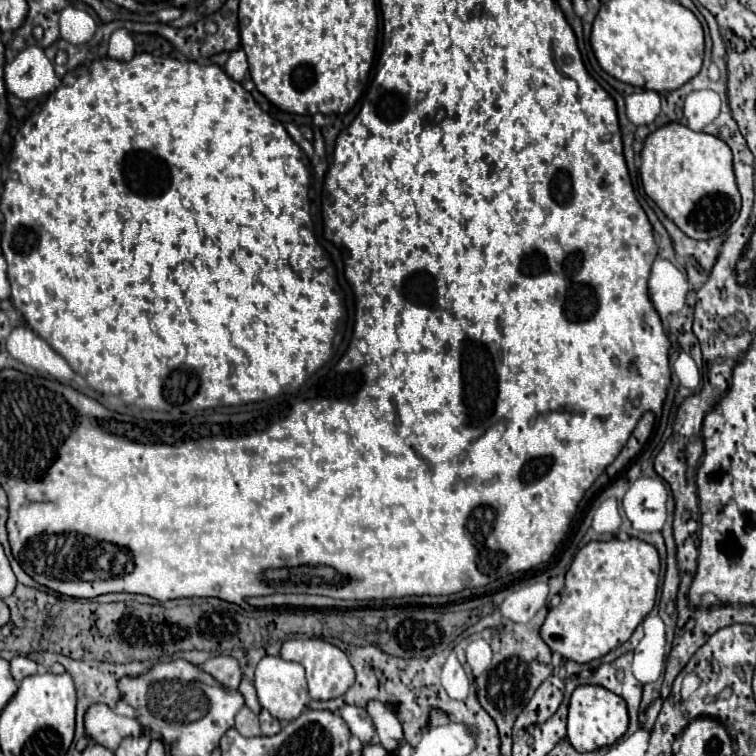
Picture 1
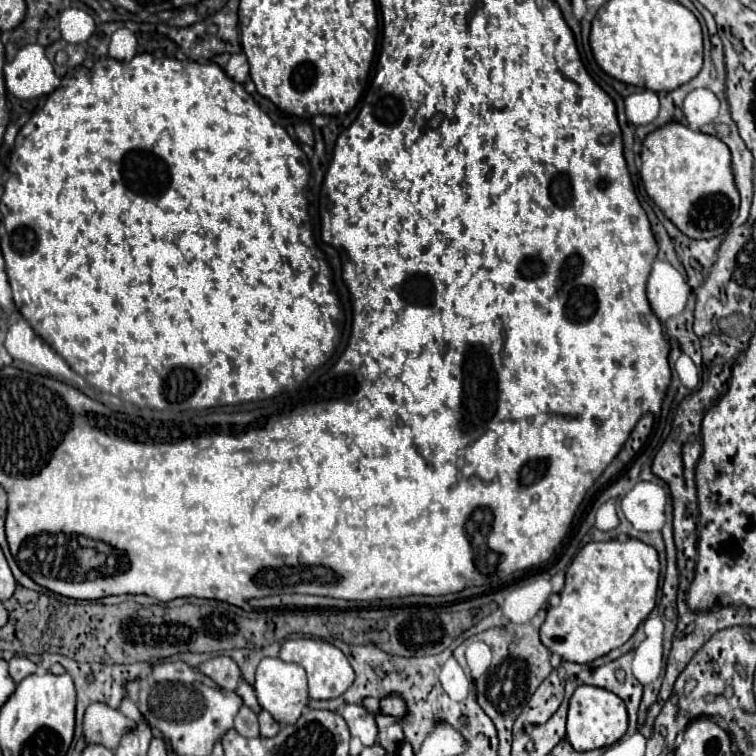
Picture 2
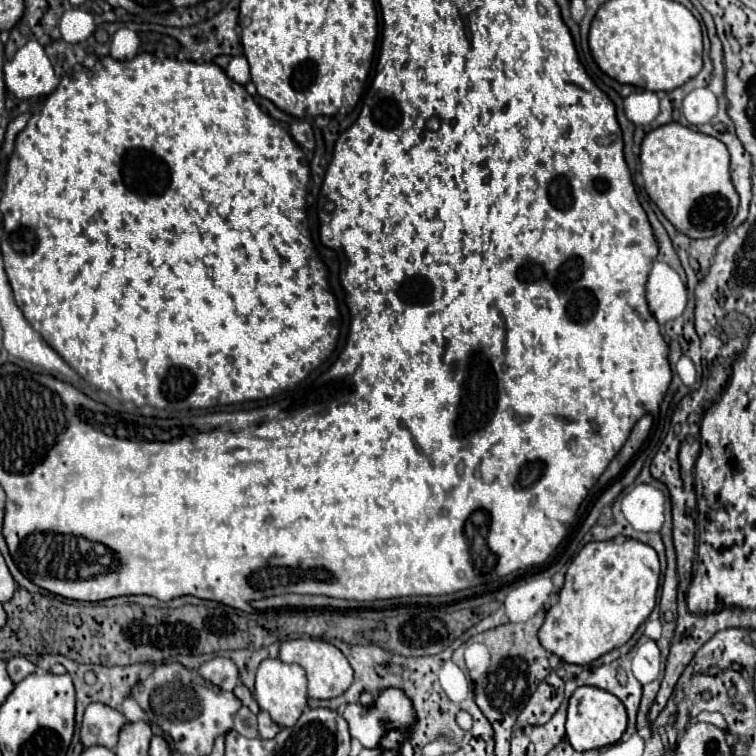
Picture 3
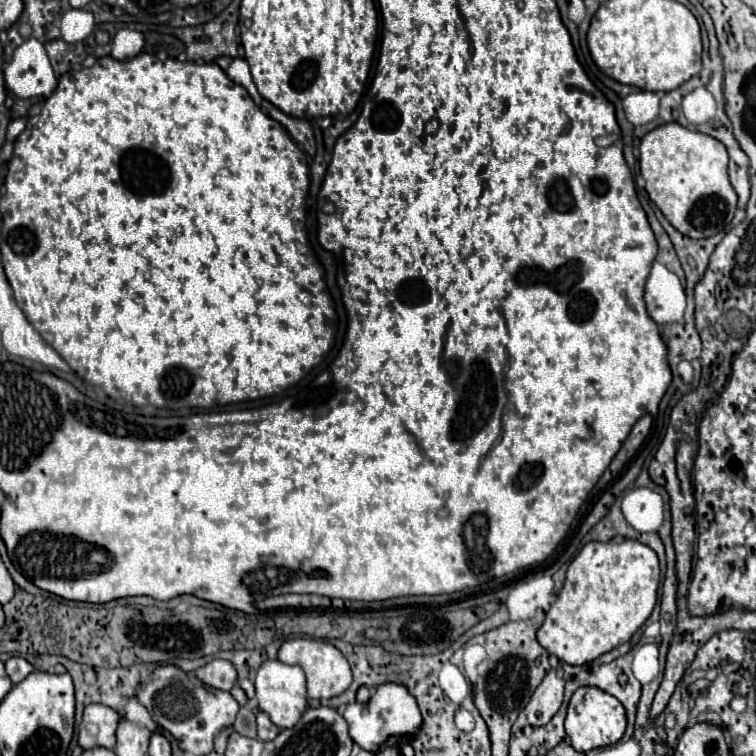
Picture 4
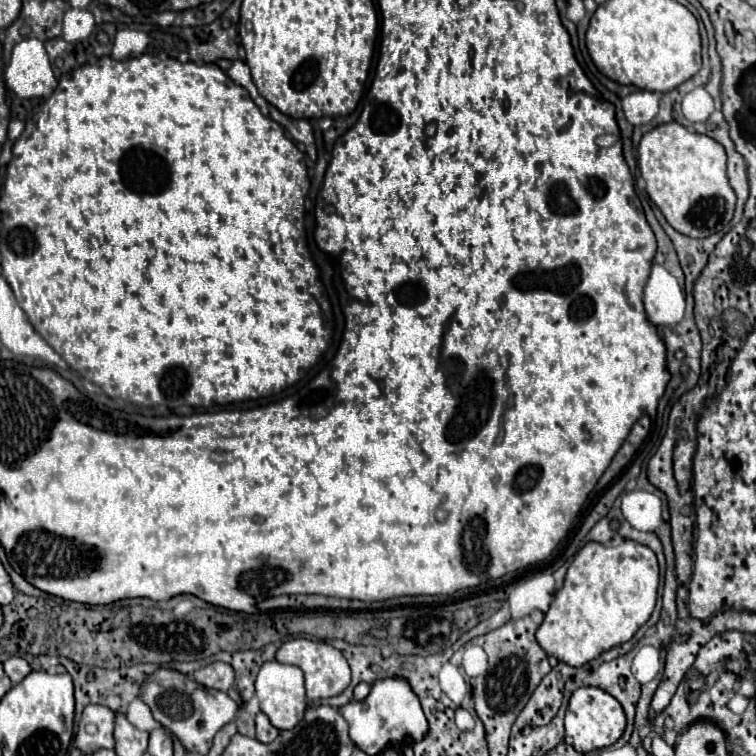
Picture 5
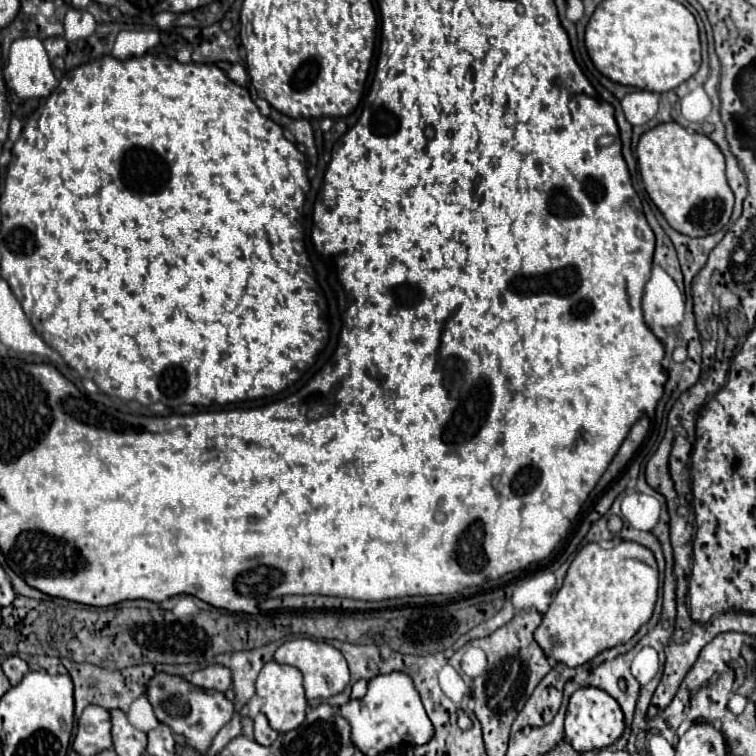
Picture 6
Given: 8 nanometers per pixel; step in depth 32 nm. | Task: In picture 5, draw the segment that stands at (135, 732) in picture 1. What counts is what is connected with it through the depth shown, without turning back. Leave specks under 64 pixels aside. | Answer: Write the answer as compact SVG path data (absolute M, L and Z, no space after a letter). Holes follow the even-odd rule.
M100 704L86 706L82 720L78 724L76 746L82 752L94 752L98 748L114 748L114 718L116 712L106 706Z

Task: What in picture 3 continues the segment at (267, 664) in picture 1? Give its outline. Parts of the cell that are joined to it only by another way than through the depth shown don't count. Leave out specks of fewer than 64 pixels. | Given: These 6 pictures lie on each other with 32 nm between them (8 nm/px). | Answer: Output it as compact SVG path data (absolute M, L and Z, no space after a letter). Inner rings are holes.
M278 658L262 660L256 672L256 690L254 696L262 710L266 710L272 720L280 726L292 726L300 718L302 710L308 704L308 692L306 692L306 672L298 664L286 664Z

